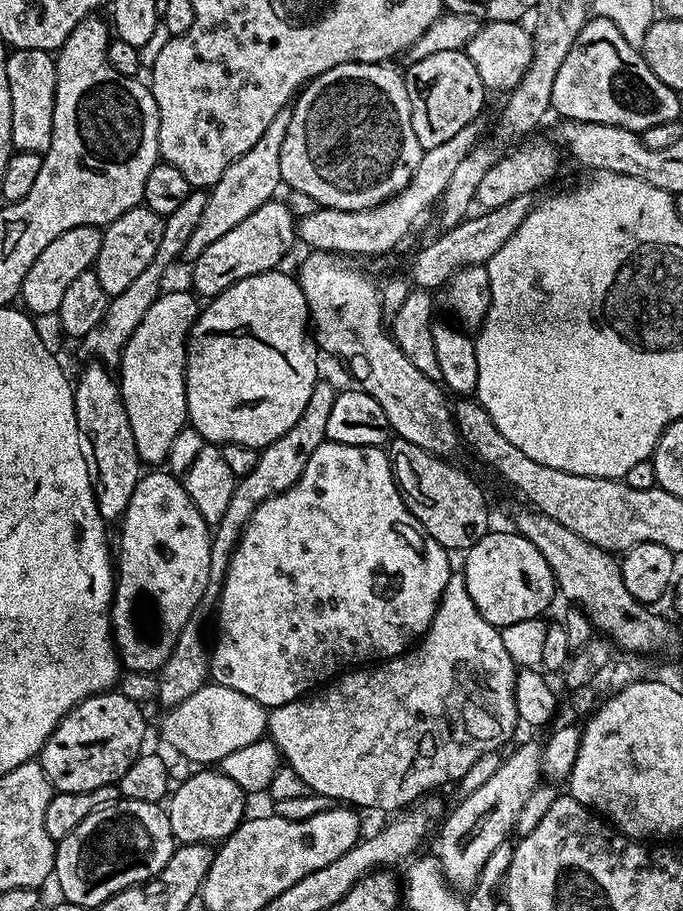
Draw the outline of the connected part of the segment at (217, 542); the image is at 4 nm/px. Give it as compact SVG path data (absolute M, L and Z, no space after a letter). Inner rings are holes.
M324 378L317 379L314 390L310 394L310 399L306 401L306 406L302 414L298 417L298 422L282 434L282 438L274 438L265 448L259 449L260 457L250 470L250 474L239 477L236 481L234 495L230 497L230 503L226 509L226 514L222 517L222 522L218 522L211 529L212 545L210 546L210 578L206 582L206 590L186 626L176 643L176 649L158 673L158 700L164 706L178 704L190 698L194 690L198 690L209 679L210 676L210 644L204 641L204 623L217 611L220 595L224 589L224 579L228 573L228 567L232 561L234 550L258 506L266 502L272 496L277 496L286 491L298 478L302 478L302 470L306 470L306 462L310 462L314 450L326 442L326 421L330 415L330 410L334 406L334 398L337 389L331 388L324 381Z

